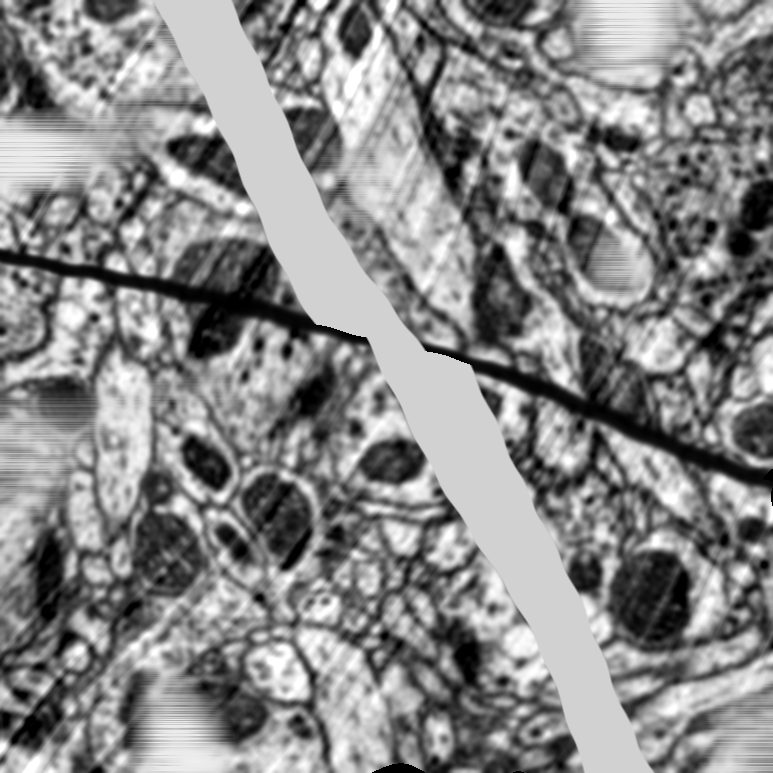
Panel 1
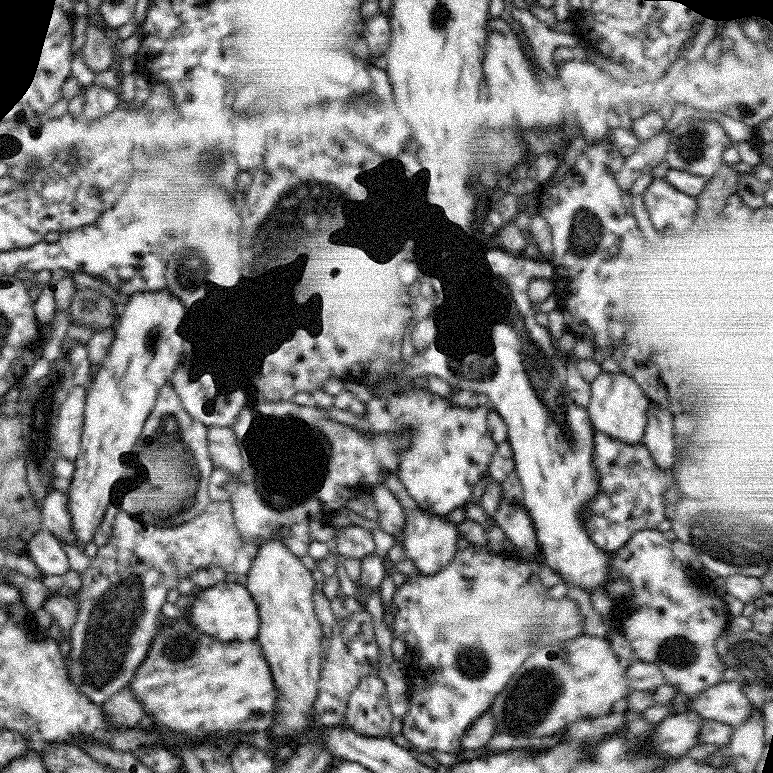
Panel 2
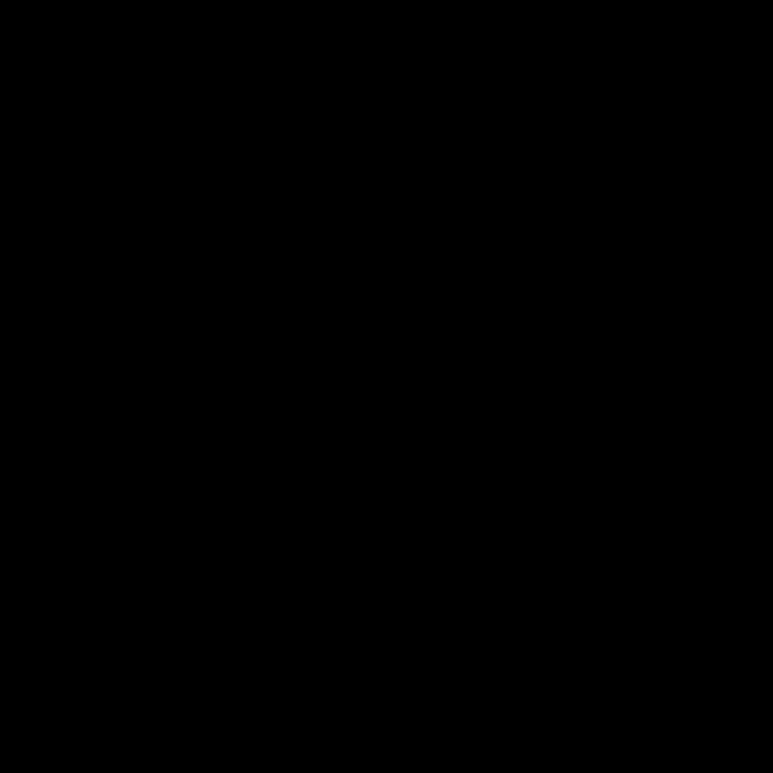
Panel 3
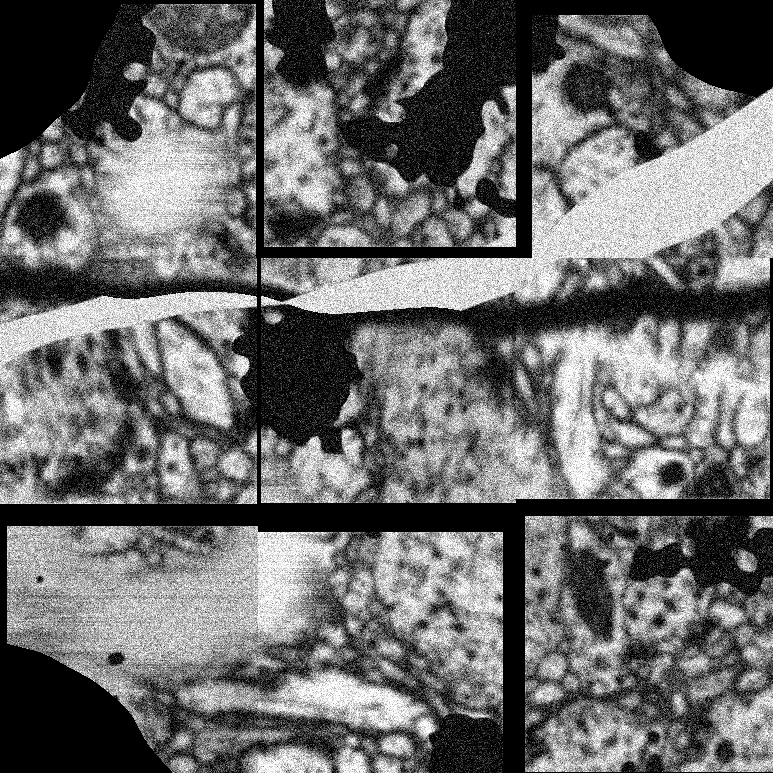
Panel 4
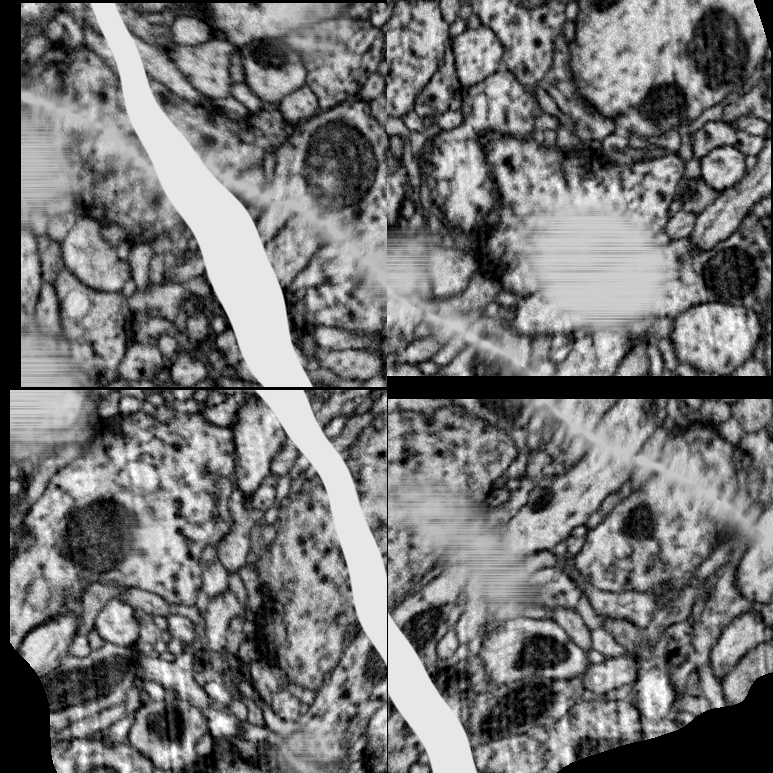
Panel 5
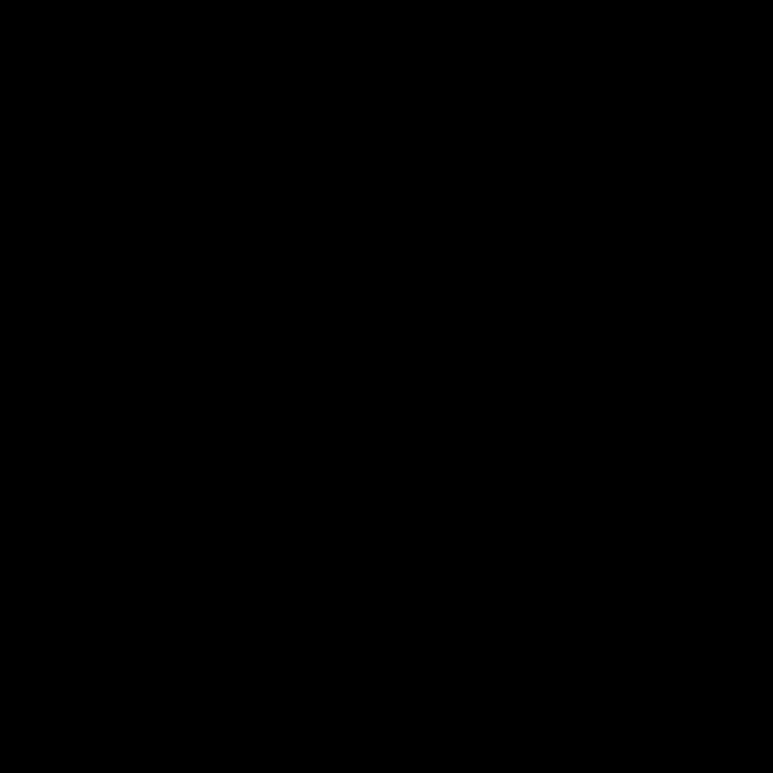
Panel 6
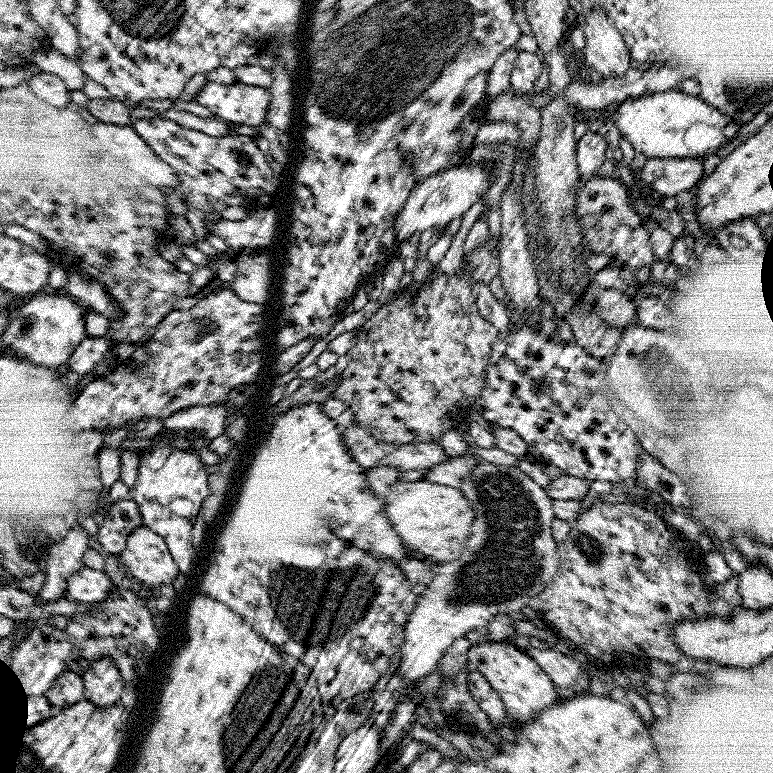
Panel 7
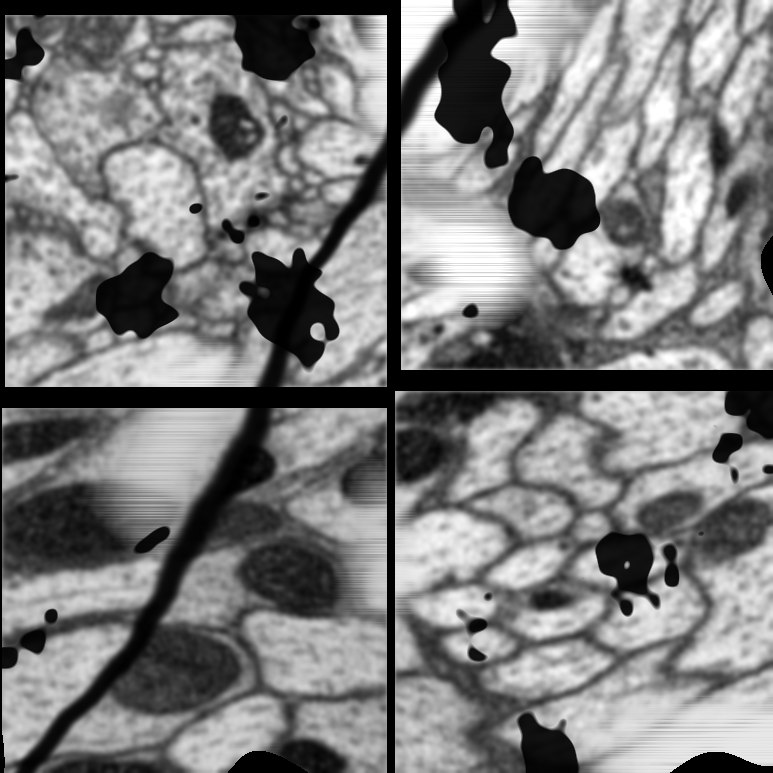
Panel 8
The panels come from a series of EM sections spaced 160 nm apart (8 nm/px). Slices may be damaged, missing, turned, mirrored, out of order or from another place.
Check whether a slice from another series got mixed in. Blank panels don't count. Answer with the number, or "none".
8

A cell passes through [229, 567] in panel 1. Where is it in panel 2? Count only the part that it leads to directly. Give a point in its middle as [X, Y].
[222, 447]

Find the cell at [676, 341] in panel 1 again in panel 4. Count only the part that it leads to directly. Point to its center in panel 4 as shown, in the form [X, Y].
[194, 374]

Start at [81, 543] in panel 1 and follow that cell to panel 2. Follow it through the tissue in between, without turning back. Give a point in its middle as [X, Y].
[69, 422]

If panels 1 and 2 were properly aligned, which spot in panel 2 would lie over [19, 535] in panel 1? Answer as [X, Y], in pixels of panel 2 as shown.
[13, 441]

